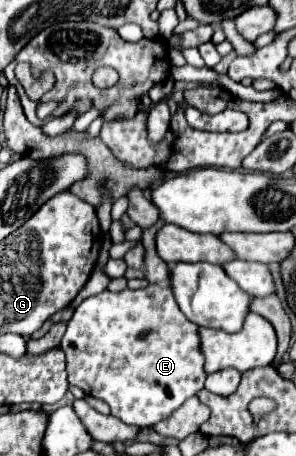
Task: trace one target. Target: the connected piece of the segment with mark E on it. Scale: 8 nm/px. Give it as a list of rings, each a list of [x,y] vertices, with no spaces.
[[[148,284],[140,290],[104,290],[98,296],[86,298],[74,310],[60,348],[66,354],[68,382],[84,390],[88,396],[104,400],[112,408],[112,416],[138,428],[152,428],[180,408],[188,398],[198,396],[198,392],[204,390],[208,376],[204,370],[198,326],[182,316],[170,288],[158,284]]]

